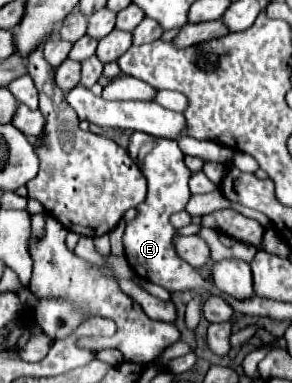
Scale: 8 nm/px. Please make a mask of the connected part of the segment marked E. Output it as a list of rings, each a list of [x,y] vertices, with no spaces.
[[[132,133],[128,143],[128,153],[140,165],[146,181],[148,181],[148,195],[146,201],[140,203],[136,221],[130,221],[124,231],[124,251],[126,259],[132,267],[132,271],[138,277],[144,277],[170,293],[184,291],[184,289],[197,289],[207,283],[200,277],[200,273],[190,267],[186,261],[182,261],[176,253],[174,239],[176,239],[176,227],[170,223],[170,215],[184,211],[186,203],[190,199],[188,179],[190,169],[184,165],[184,155],[174,139],[162,139],[152,137],[146,133]]]

